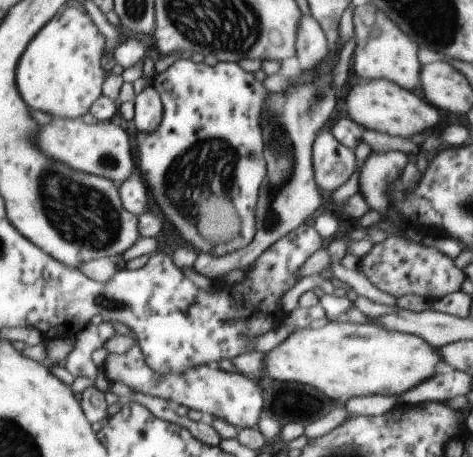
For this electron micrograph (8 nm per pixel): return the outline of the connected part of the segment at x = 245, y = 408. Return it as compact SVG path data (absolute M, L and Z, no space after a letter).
M138 343L129 354L111 352L105 362L105 373L111 382L126 384L134 392L143 392L151 396L166 398L172 405L185 405L190 409L200 410L215 418L225 419L238 430L257 427L263 415L263 394L255 382L241 374L229 374L219 366L203 365L185 372L185 374L159 374L147 364L146 354Z

